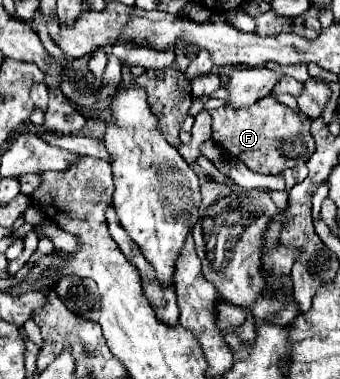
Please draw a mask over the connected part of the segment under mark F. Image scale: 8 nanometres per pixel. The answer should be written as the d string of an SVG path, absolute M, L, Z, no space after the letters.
M271 96L261 98L249 108L217 108L209 110L213 118L213 140L229 156L245 162L261 174L283 174L293 164L307 162L315 150L315 140L309 132L311 118L295 112L285 104L273 102Z

